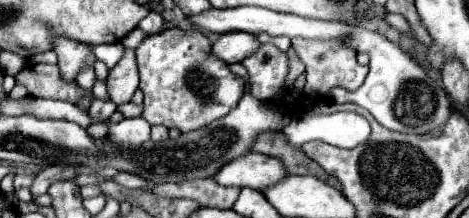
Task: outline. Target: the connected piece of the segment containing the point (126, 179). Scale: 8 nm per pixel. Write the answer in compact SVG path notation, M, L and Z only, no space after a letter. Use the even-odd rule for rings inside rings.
M118 172L116 176L112 176L112 180L124 188L152 188L154 184L136 176L136 174L126 174L126 172Z

